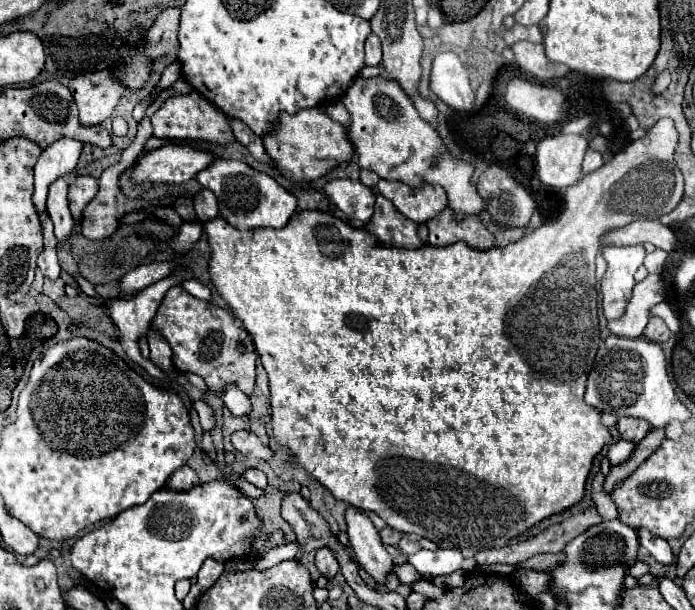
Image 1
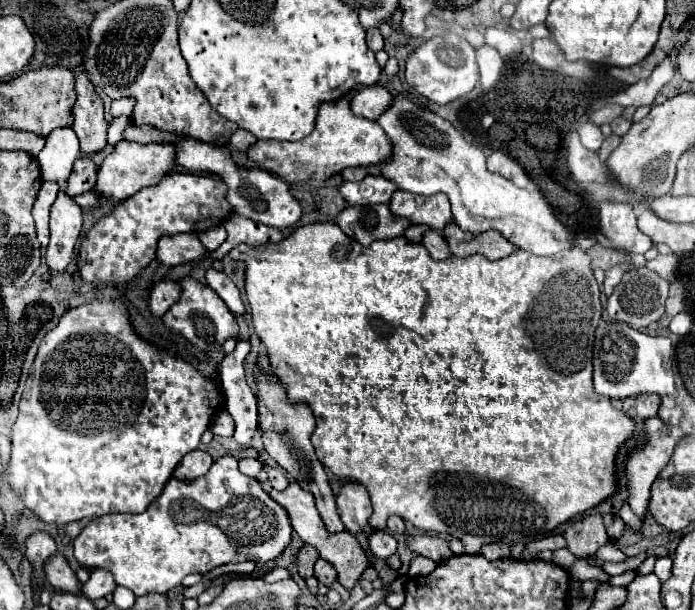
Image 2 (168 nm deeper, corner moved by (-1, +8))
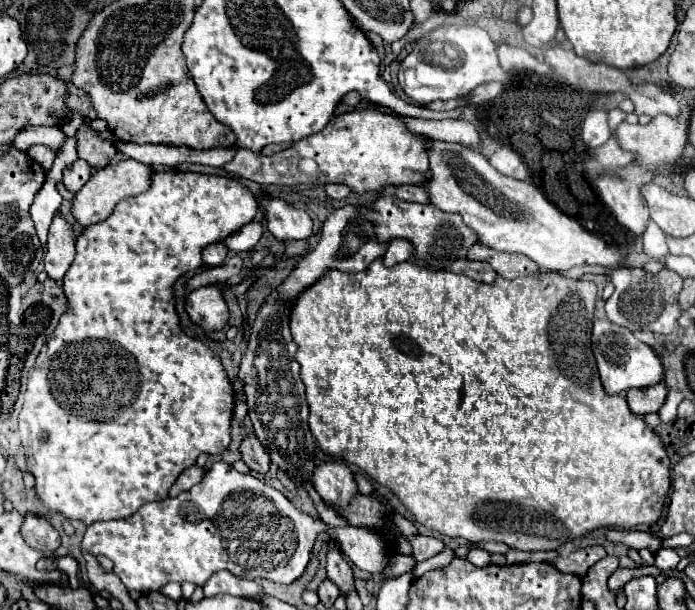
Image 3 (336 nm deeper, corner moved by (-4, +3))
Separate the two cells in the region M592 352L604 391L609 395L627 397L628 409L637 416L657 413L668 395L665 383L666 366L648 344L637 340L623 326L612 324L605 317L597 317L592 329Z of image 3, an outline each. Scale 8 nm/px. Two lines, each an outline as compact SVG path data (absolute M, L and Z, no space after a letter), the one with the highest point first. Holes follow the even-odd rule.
M597 317L592 329L592 352L598 368L604 391L609 395L624 396L628 390L657 386L665 380L666 366L648 344L637 340L633 333L623 326L612 324L605 317Z
M665 381L657 386L644 389L631 389L624 394L627 397L628 409L637 416L657 413L668 395L669 389Z

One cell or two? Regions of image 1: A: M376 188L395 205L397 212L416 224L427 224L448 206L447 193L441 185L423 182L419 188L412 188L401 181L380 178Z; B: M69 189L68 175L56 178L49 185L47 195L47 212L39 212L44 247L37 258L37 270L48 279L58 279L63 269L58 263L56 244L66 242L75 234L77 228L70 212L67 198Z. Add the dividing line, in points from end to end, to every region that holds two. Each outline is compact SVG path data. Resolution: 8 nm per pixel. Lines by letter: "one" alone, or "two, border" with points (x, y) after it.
A: one
B: two, border (47, 212), (52, 226), (57, 240)

